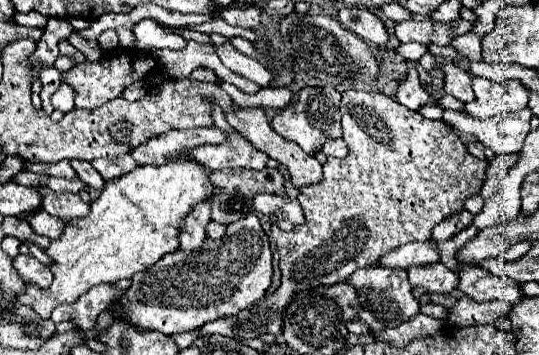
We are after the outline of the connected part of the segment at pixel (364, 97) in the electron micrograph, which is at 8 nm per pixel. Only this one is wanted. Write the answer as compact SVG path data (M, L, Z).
M356 89L342 91L340 113L344 141L350 149L348 157L328 157L328 161L324 163L324 181L300 189L298 201L304 209L304 225L296 227L294 231L282 231L280 227L272 227L272 237L280 253L280 287L270 297L260 301L260 305L256 303L254 307L244 309L236 317L224 317L206 323L204 327L200 327L200 335L218 333L234 339L254 339L264 333L280 335L282 315L290 305L294 293L308 291L318 285L334 285L346 281L356 269L376 267L378 259L382 259L386 251L392 251L394 247L412 241L430 239L432 229L442 219L460 213L464 209L464 201L470 195L480 193L488 163L472 157L466 151L464 143L458 139L458 135L444 121L424 119L420 113L406 109L388 95Z

